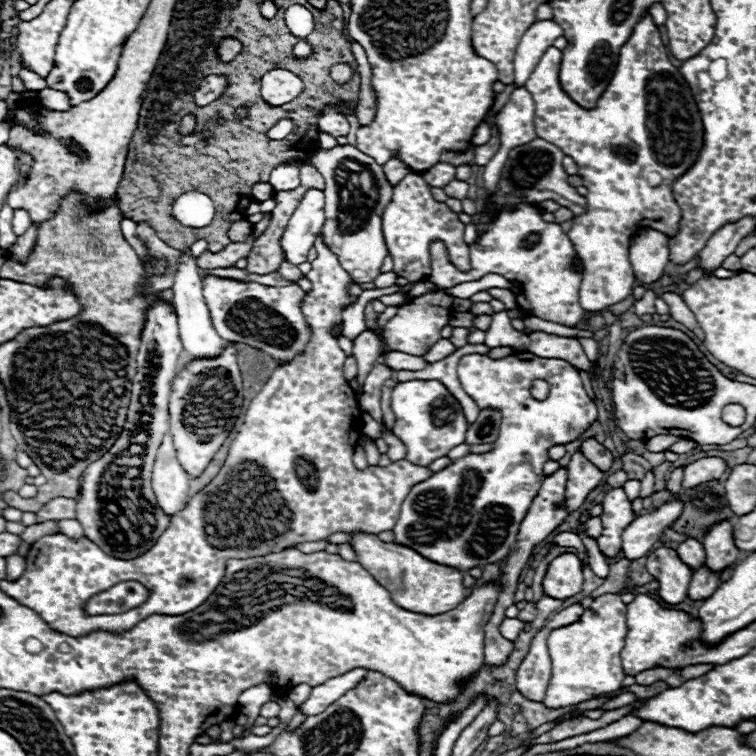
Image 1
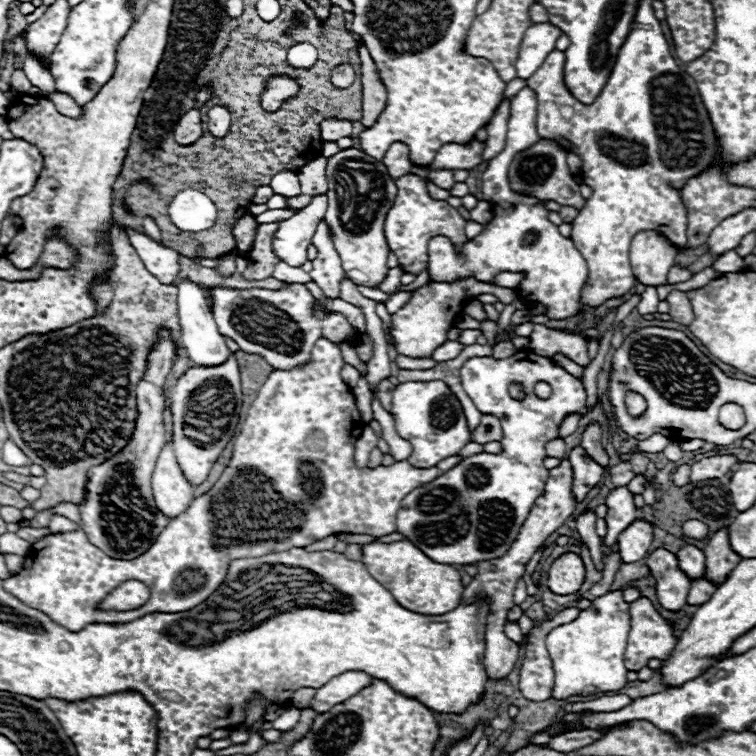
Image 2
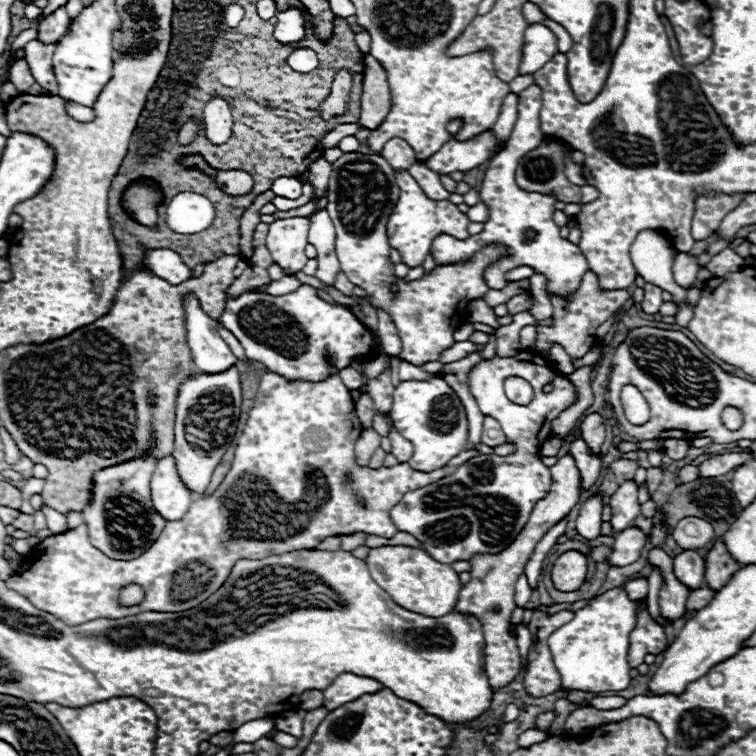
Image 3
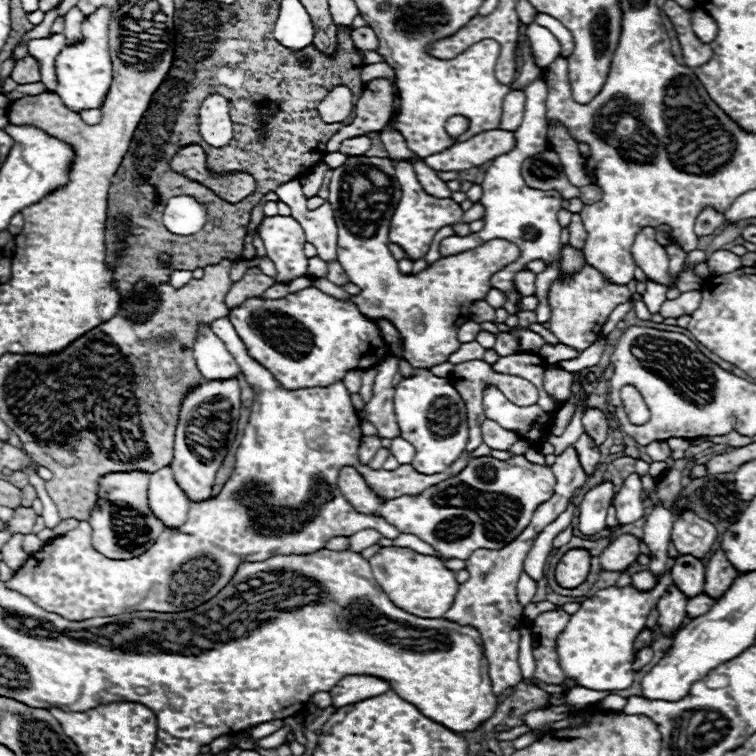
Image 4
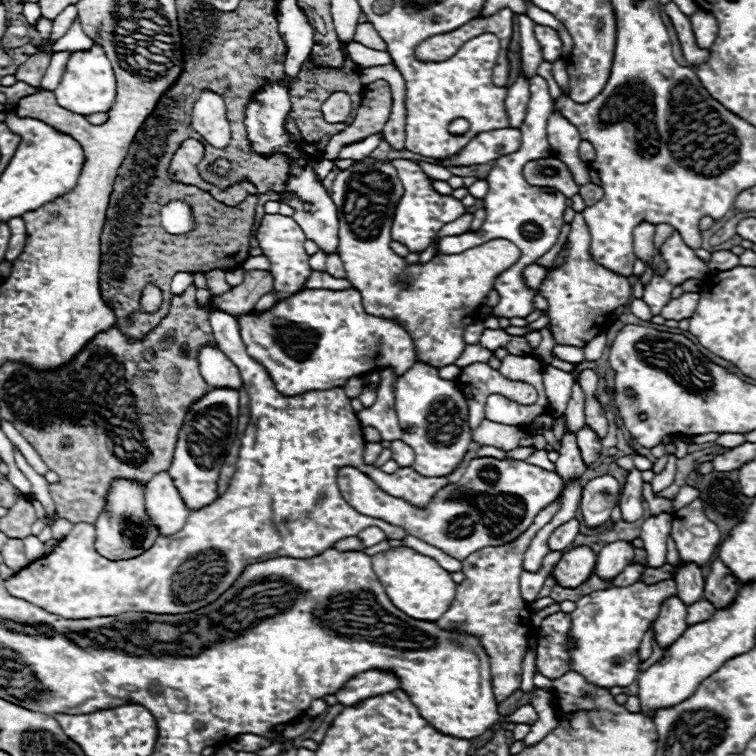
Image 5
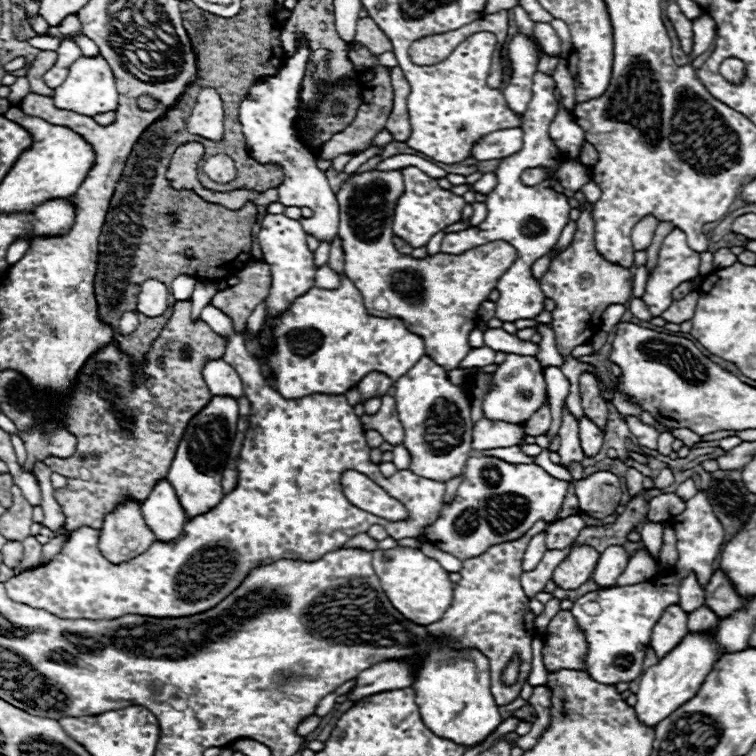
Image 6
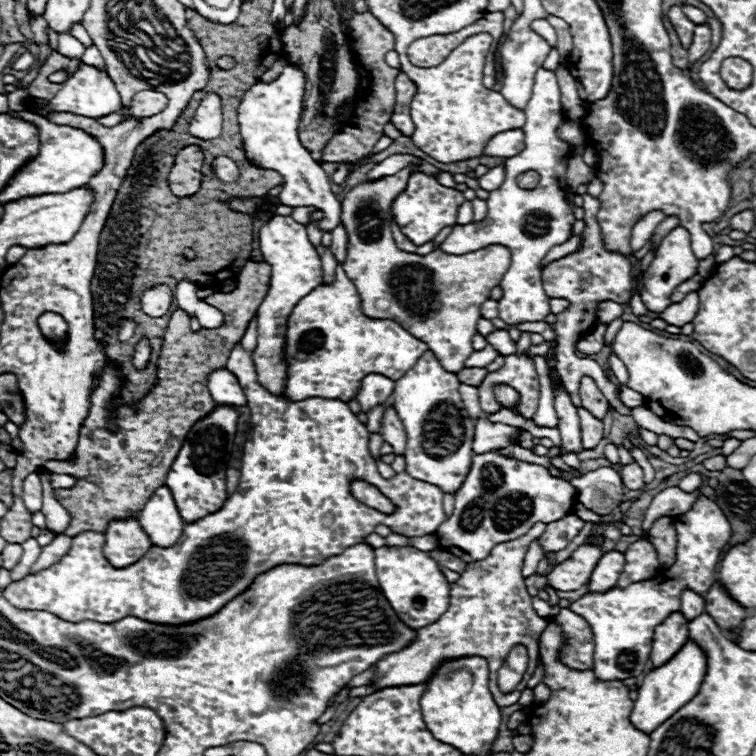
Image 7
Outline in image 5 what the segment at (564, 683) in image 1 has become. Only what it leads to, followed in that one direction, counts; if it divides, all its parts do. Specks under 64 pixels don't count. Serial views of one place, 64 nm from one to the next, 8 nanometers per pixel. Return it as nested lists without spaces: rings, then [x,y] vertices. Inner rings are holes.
[[[658,582],[658,584],[632,584],[624,588],[612,586],[606,590],[592,592],[584,596],[582,600],[578,600],[576,610],[570,614],[574,622],[572,636],[578,640],[578,648],[572,652],[572,670],[580,672],[588,682],[604,686],[604,688],[630,686],[638,676],[638,666],[640,666],[638,646],[642,642],[642,636],[648,632],[650,624],[658,618],[662,602],[672,596],[676,596],[676,588],[666,586],[666,582]]]

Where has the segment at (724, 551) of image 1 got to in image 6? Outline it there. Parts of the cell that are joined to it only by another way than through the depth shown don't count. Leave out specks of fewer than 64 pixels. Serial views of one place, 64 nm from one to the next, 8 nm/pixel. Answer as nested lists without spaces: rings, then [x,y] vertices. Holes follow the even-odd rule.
[[[716,570],[706,586],[706,604],[718,616],[718,620],[730,618],[736,610],[744,608],[744,602],[736,594],[734,586],[728,582],[722,570]]]

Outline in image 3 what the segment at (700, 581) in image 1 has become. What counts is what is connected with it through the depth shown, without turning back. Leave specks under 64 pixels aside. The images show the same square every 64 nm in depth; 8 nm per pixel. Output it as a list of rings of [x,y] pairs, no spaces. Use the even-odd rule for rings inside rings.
[[[700,588],[700,590],[694,590],[694,592],[690,592],[690,596],[688,596],[688,610],[694,610],[694,612],[698,612],[698,610],[702,610],[702,608],[706,608],[708,606],[708,602],[712,602],[712,598],[714,598],[714,592],[710,590],[710,588]]]

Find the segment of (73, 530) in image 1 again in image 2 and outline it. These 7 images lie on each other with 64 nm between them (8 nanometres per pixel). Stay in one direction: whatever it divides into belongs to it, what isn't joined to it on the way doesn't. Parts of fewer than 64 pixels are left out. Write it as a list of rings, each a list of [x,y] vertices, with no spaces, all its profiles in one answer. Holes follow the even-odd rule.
[[[54,514],[54,516],[50,518],[48,528],[50,528],[52,534],[58,534],[58,532],[70,532],[70,530],[76,530],[78,524],[70,522],[68,518],[62,518],[62,516],[56,516],[56,514]]]

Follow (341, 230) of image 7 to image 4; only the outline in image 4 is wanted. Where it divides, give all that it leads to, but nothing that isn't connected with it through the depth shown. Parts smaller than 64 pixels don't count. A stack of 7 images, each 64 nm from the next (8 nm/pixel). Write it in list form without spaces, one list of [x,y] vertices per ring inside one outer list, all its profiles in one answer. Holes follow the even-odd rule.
[[[332,260],[332,262],[328,262],[328,276],[326,276],[330,282],[334,282],[334,284],[338,284],[338,286],[342,286],[342,284],[346,284],[348,282],[348,276],[346,276],[346,272],[342,270],[342,266],[340,266],[340,262],[338,260]]]

